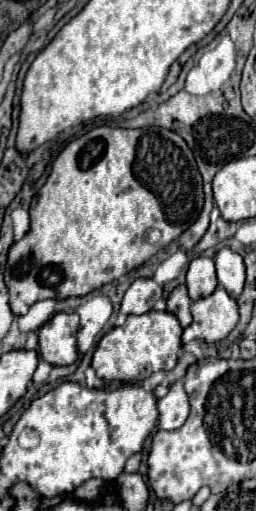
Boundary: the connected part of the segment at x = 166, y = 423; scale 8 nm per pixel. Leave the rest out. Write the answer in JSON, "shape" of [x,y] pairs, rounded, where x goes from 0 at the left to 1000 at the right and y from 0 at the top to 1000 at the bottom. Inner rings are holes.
{"shape":[[[684,748],[645,779],[621,783],[621,838],[691,841],[738,814],[738,783],[715,748]]]}

